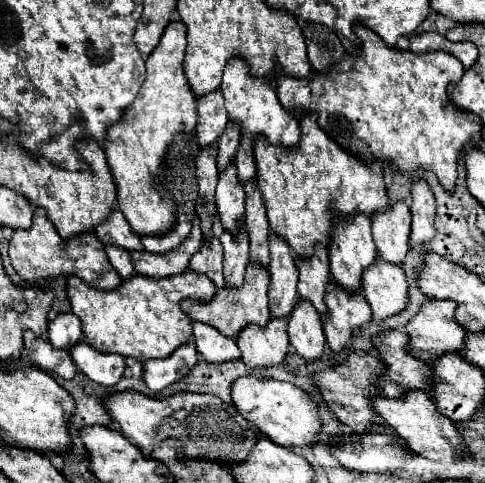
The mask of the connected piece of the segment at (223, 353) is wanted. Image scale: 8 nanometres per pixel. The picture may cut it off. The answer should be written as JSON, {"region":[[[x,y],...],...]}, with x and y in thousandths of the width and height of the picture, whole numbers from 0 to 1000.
{"region":[[[400,665],[396,681],[400,681],[400,710],[408,718],[408,731],[429,752],[462,752],[495,739],[495,723],[487,706],[466,702],[466,694],[454,694],[454,685],[445,685],[441,677]]]}

